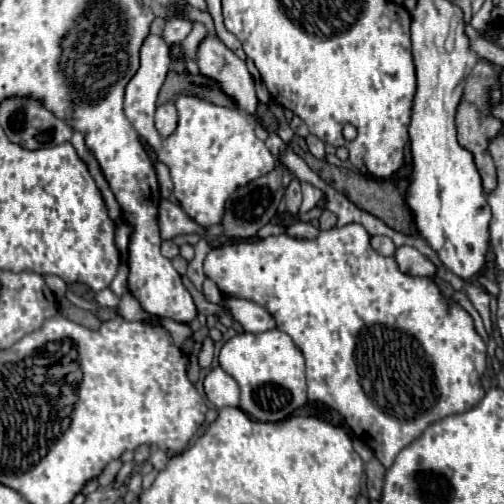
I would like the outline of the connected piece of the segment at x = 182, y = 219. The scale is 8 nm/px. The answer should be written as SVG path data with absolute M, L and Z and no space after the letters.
M162 199L159 203L159 229L163 240L171 240L179 234L203 234L205 228L191 220L177 204Z

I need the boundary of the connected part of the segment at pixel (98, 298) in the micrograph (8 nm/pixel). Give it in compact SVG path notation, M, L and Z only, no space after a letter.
M101 290L95 294L95 302L99 306L109 306L109 308L115 308L119 304L119 298L111 292L111 290Z

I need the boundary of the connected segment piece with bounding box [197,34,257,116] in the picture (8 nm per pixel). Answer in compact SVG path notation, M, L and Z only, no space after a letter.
M207 34L197 50L197 66L203 76L213 78L237 102L241 112L255 116L257 96L245 62L235 56L217 36Z

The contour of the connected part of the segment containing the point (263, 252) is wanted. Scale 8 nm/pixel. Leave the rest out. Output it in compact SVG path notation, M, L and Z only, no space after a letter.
M347 224L343 228L323 230L315 240L309 240L309 242L301 240L301 238L293 238L289 234L252 240L247 242L246 246L245 241L238 243L236 241L226 246L211 249L203 262L203 272L205 272L207 278L211 278L217 284L217 288L221 290L223 296L251 300L251 302L263 306L275 318L277 328L293 338L293 342L297 344L297 348L301 350L301 354L305 358L309 400L311 402L323 402L329 408L337 410L347 420L347 424L351 426L355 436L359 440L363 440L367 446L371 446L375 450L375 456L379 458L379 462L385 468L389 468L393 464L395 456L407 444L411 444L411 440L419 438L421 432L429 424L433 424L433 422L437 422L445 416L451 416L451 414L467 412L467 408L473 408L475 404L479 404L479 400L485 396L485 390L481 386L481 374L485 374L485 370L487 370L487 344L477 334L471 314L465 312L459 304L451 304L447 298L443 298L437 284L431 278L419 278L419 276L403 274L399 270L395 258L385 258L379 252L375 252L371 248L369 240L371 240L371 236L367 234L367 230L361 224Z

